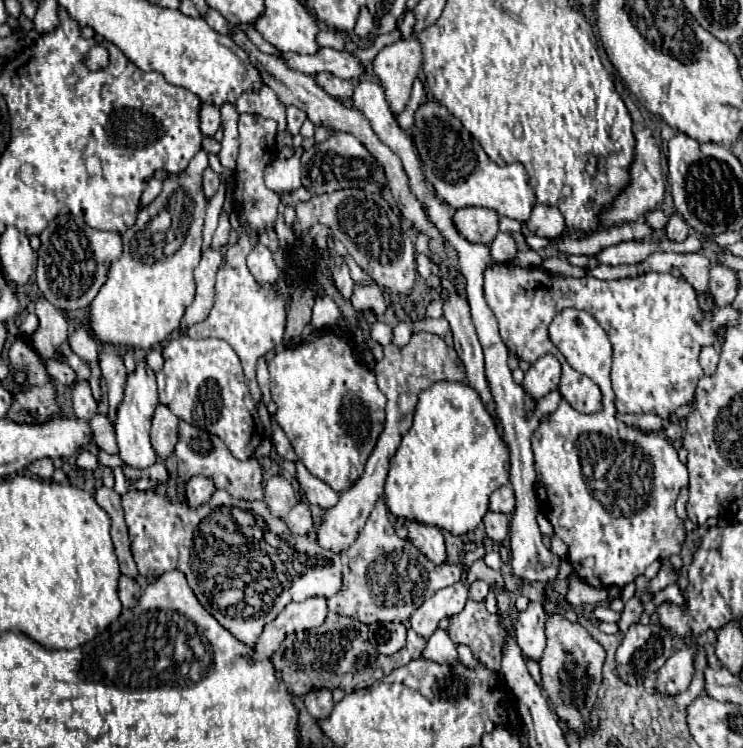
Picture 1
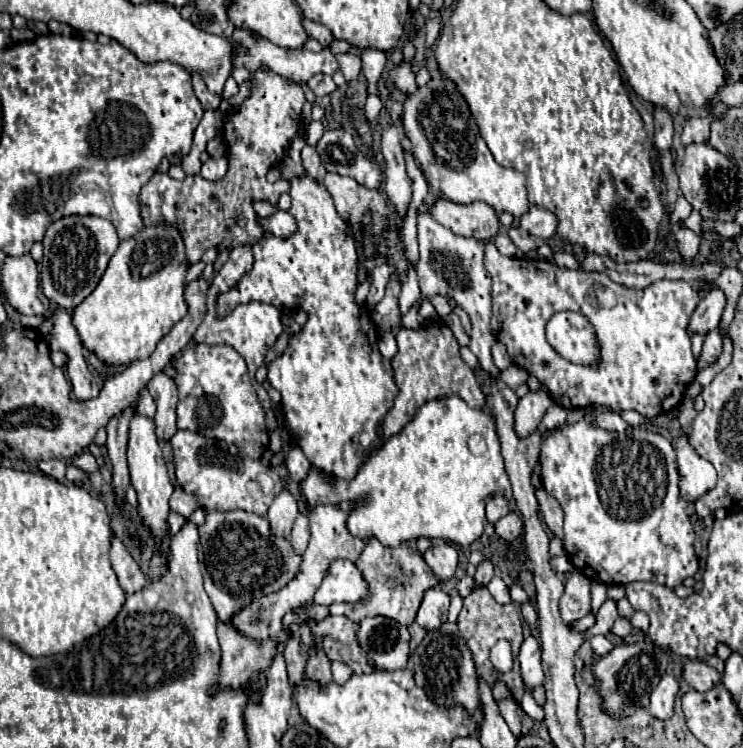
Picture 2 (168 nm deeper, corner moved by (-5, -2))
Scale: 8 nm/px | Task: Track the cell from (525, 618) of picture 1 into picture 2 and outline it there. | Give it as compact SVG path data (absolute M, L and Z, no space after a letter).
M527 635L521 651L519 651L519 663L521 663L521 677L525 689L533 691L543 683L543 667L541 667L541 651L539 651L539 641L533 635Z

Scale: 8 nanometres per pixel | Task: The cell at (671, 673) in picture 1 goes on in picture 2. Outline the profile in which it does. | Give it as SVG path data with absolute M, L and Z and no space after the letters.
M663 675L659 685L651 693L649 713L657 719L669 719L673 715L673 703L675 703L677 689L679 689L677 681L671 675Z

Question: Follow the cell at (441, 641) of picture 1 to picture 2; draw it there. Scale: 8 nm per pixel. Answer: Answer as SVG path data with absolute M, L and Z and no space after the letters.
M443 623L437 629L427 631L421 645L413 655L415 665L415 683L427 693L431 701L443 707L463 707L469 715L473 715L481 701L477 691L477 673L473 663L473 653L467 647L467 641L457 629L457 623Z

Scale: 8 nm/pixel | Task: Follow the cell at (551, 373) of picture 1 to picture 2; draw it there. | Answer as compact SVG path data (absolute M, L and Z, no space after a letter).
M541 387L537 393L527 393L519 399L519 405L515 409L515 433L517 437L525 439L527 435L535 433L547 407L553 403L549 397L549 391Z

